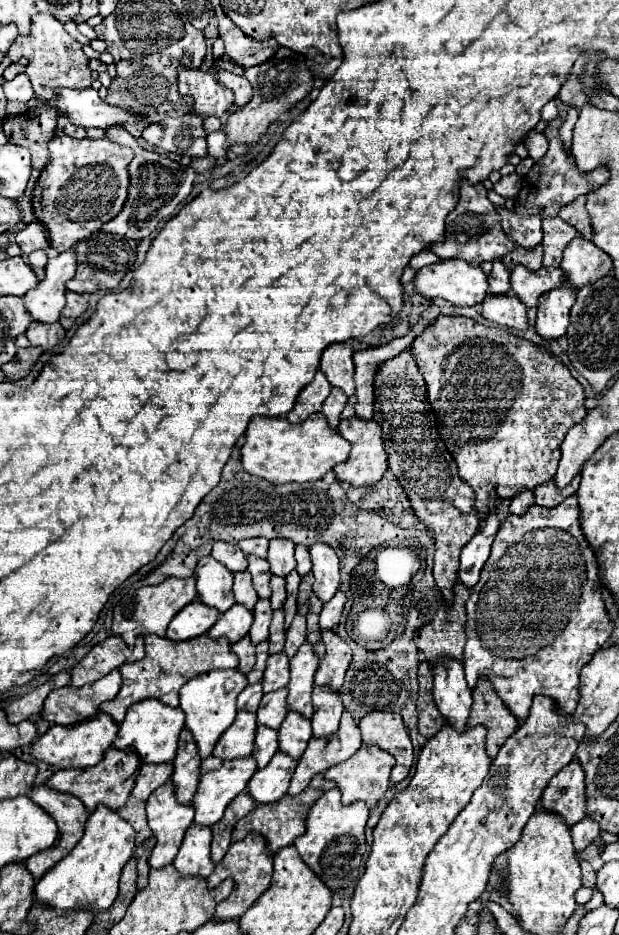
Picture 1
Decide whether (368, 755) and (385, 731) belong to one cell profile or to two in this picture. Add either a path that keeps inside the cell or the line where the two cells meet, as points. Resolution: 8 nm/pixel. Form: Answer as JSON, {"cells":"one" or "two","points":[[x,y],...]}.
{"cells":"two","points":[[362,743],[375,745],[395,757],[396,764],[390,773],[390,783],[392,785]]}

